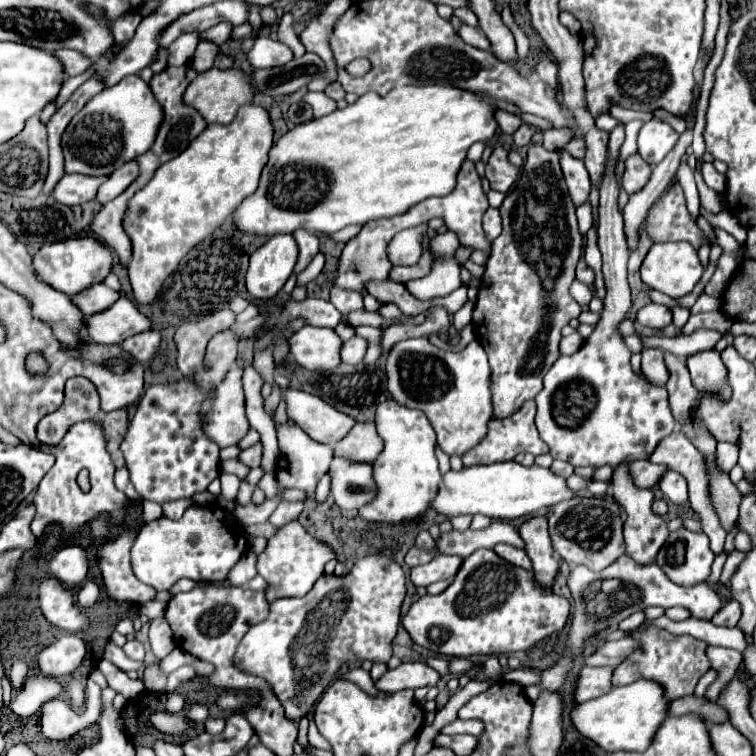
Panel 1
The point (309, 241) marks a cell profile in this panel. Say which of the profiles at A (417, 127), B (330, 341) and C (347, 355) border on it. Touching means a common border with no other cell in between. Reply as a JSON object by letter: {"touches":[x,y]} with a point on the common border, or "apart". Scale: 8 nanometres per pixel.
{"A":{"touches":[306,231]},"B":"apart","C":"apart"}

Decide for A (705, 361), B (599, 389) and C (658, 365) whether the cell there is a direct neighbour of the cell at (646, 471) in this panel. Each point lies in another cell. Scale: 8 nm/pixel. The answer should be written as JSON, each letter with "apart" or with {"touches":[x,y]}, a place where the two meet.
{"A":"apart","B":{"touches":[639,459]},"C":"apart"}

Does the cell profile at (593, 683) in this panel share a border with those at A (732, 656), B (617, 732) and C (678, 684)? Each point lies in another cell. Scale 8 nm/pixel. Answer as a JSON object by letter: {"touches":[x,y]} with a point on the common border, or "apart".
{"A":"apart","B":{"touches":[595,697]},"C":{"touches":[611,678]}}

